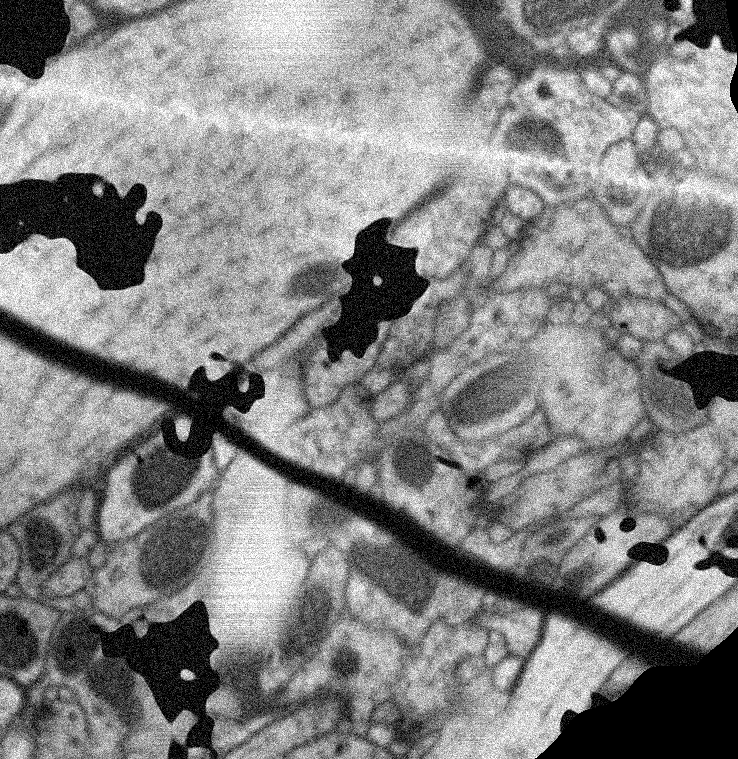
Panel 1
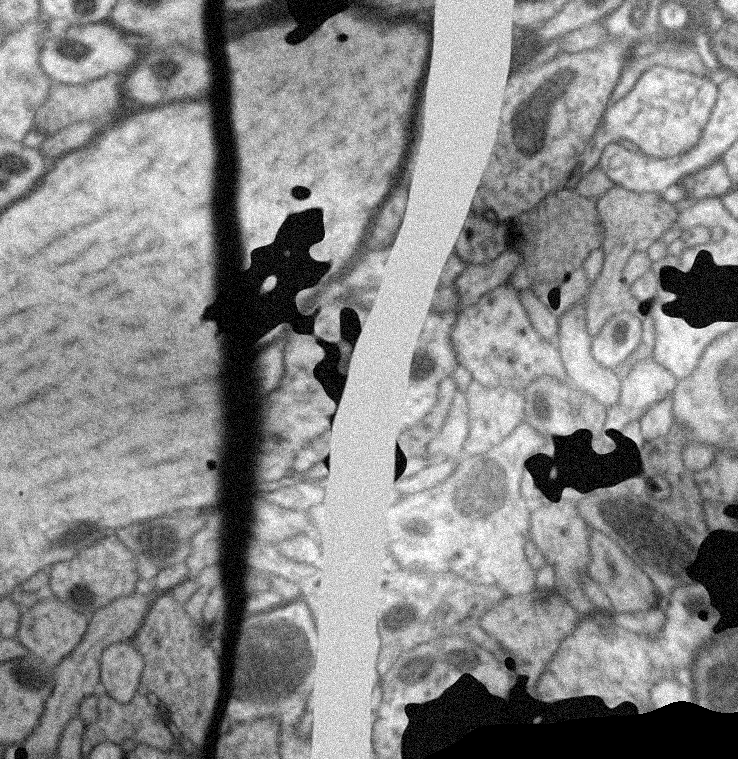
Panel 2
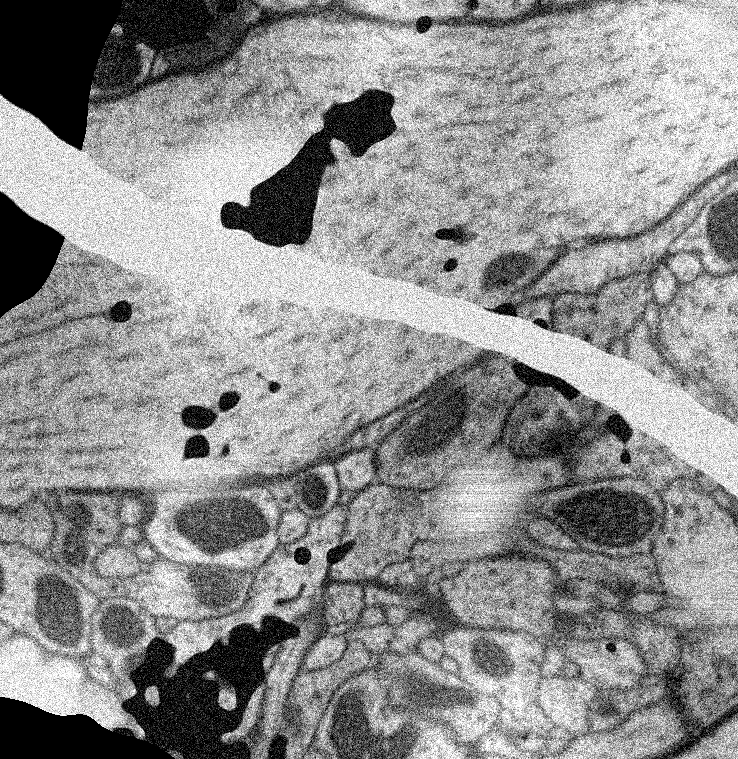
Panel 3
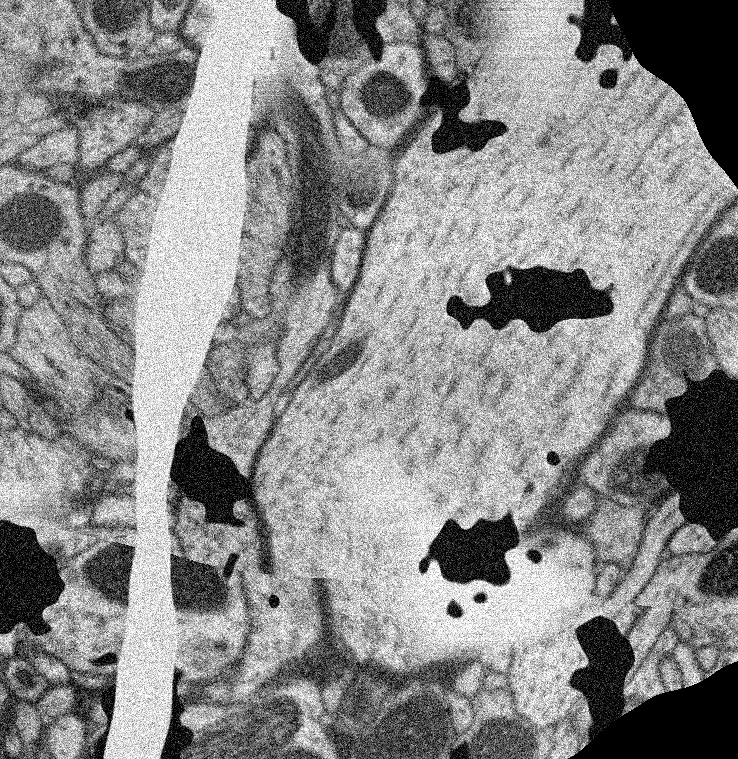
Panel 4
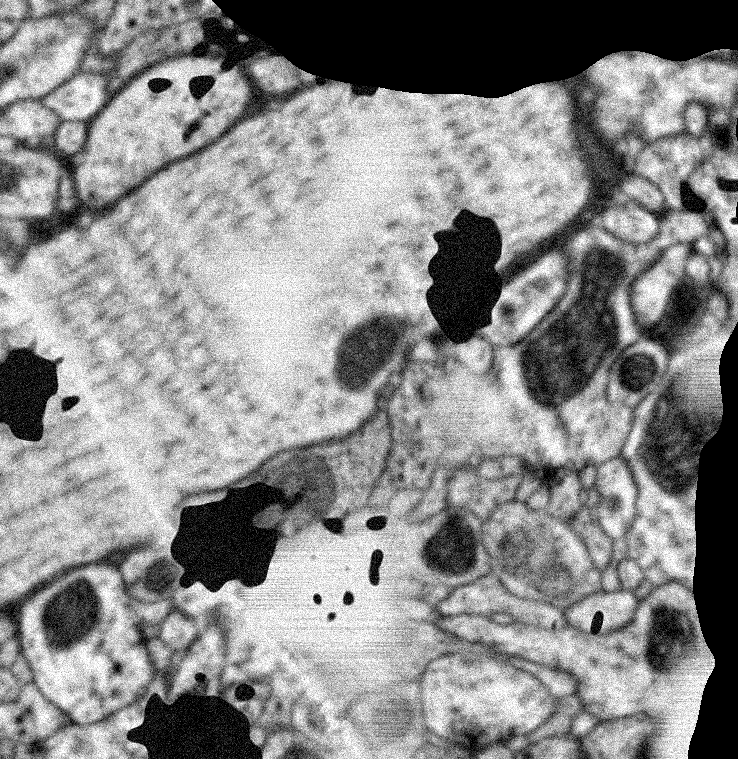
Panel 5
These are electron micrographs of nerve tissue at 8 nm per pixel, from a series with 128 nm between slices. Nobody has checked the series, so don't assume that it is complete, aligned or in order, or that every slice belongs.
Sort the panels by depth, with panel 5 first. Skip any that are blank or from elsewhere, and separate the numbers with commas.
5, 3, 1, 4, 2

